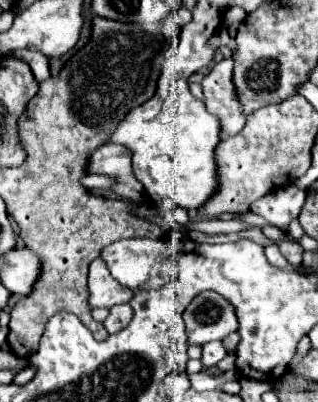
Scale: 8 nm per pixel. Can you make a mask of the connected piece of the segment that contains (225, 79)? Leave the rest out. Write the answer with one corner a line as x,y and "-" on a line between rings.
223,59
221,63
217,63
211,69
211,73
203,79
201,85
203,85
207,111
219,117
223,137
229,137
229,135
235,135
237,131
241,131
247,117
235,95
233,61

